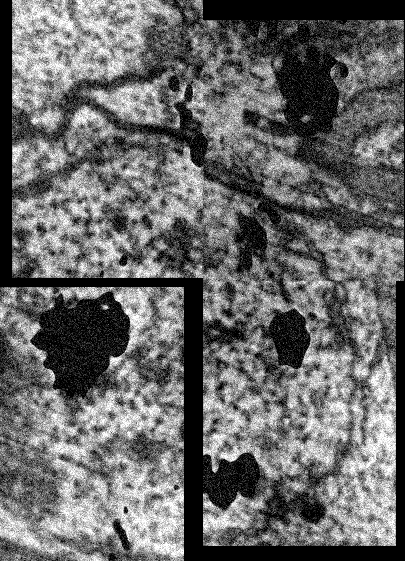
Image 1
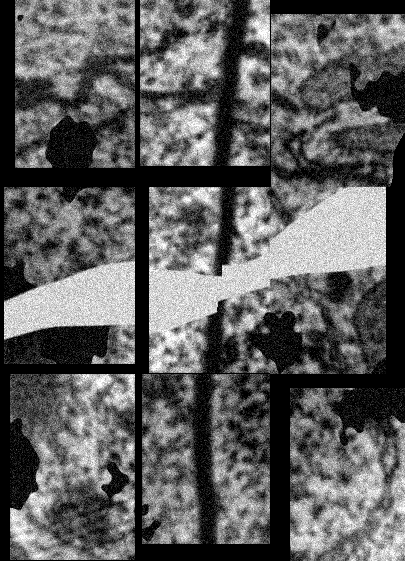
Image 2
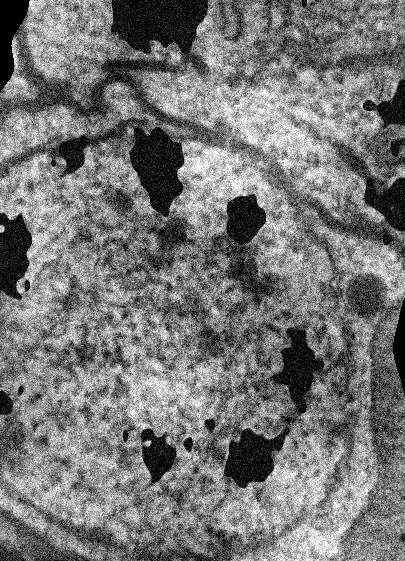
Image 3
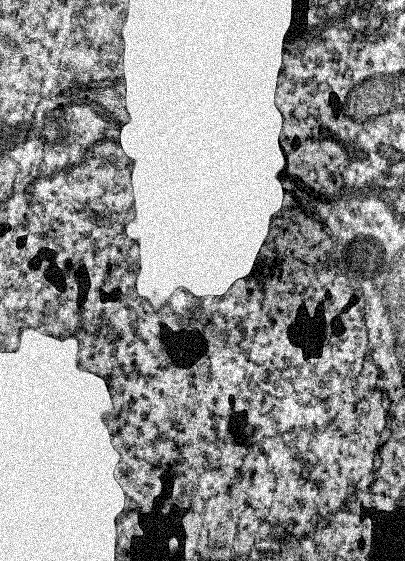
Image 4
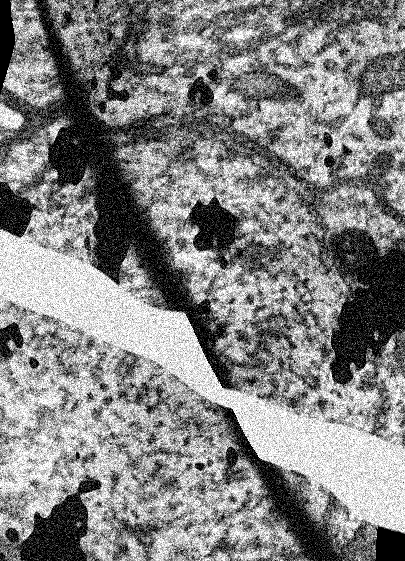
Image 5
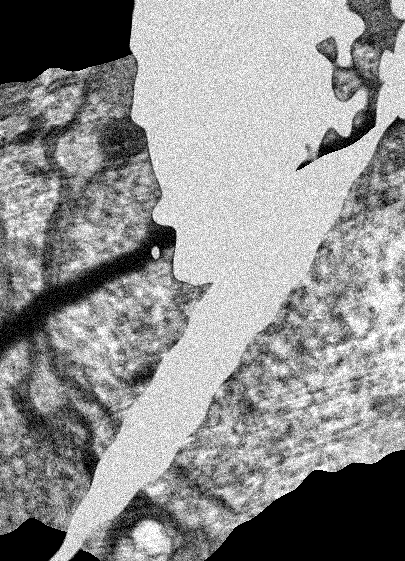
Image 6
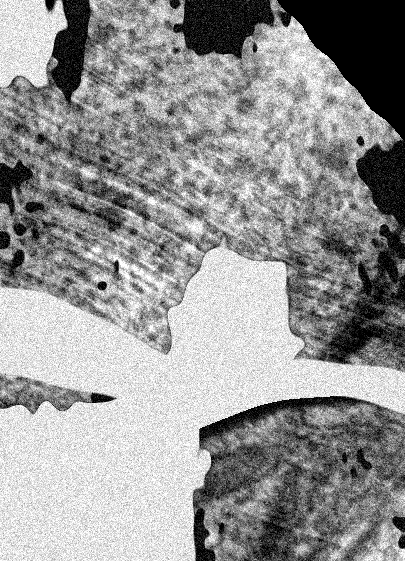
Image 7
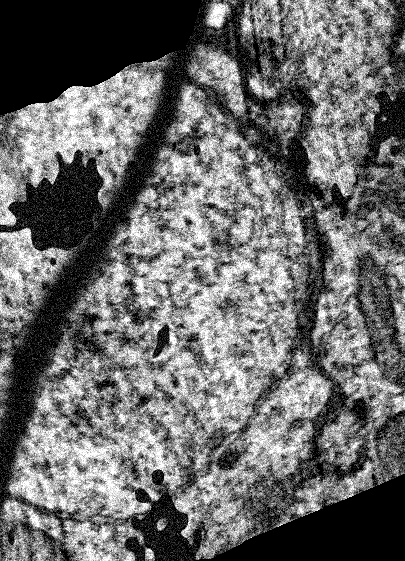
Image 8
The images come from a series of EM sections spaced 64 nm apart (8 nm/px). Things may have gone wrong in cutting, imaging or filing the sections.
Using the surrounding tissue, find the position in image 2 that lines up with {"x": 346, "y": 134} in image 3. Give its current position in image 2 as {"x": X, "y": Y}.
{"x": 281, "y": 83}

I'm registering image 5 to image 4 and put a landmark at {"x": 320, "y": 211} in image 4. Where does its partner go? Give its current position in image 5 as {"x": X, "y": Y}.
{"x": 312, "y": 202}

